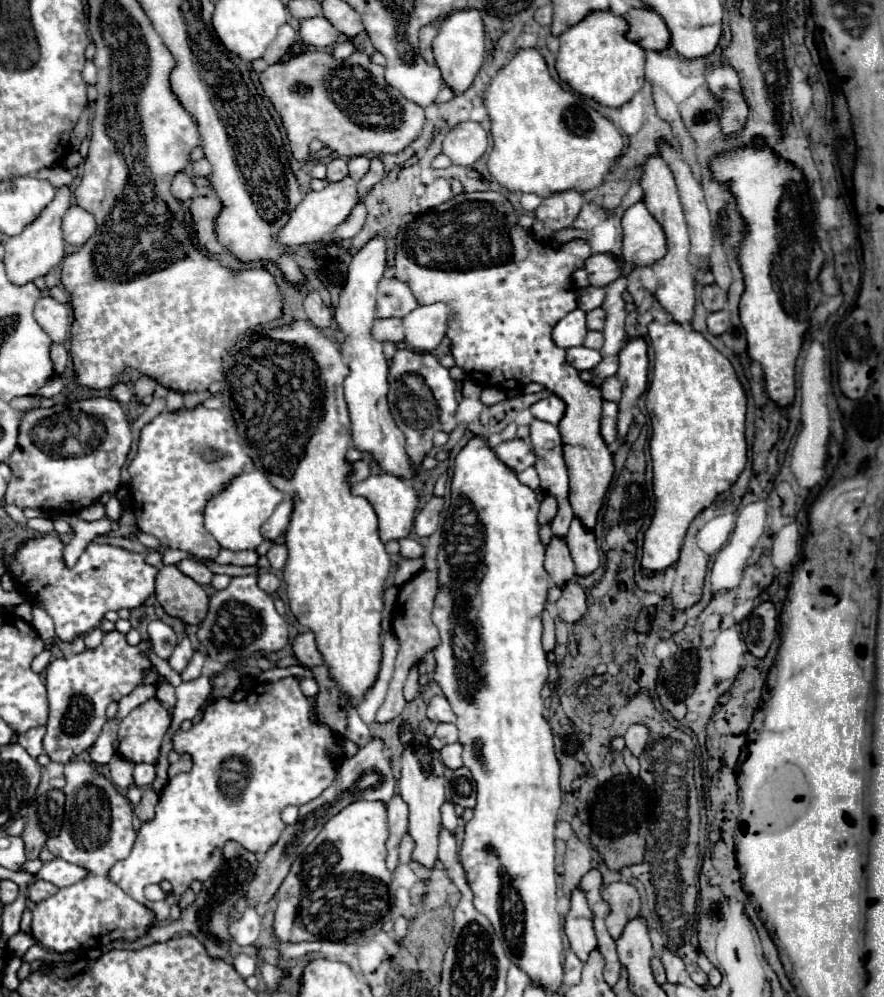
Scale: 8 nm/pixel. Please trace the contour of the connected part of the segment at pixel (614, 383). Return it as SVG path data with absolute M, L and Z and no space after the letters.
M609 376L607 380L603 380L601 394L603 394L605 400L619 402L619 398L621 398L621 384L619 384L619 380L615 376Z

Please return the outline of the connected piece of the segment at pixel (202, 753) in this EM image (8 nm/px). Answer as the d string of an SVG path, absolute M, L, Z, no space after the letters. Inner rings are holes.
M281 678L271 684L271 692L249 694L237 704L227 698L215 700L205 708L199 724L193 724L187 732L177 730L173 748L177 754L189 752L193 756L191 772L177 774L167 782L155 806L155 818L141 824L131 854L119 860L109 872L109 880L149 908L155 922L167 920L171 906L179 904L181 894L189 890L193 882L207 880L207 876L219 868L225 842L235 840L255 854L265 854L285 828L281 810L289 804L301 806L329 788L335 780L335 764L343 758L341 738L335 738L333 730L321 720L317 702L301 692L297 678ZM163 878L173 884L173 894L159 902L147 900L145 886L159 884Z

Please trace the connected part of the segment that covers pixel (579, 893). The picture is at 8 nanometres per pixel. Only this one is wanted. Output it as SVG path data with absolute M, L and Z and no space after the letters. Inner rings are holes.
M575 888L571 894L571 910L565 916L565 934L569 938L571 950L581 962L585 962L589 952L597 946L597 938L593 932L593 914L581 888Z

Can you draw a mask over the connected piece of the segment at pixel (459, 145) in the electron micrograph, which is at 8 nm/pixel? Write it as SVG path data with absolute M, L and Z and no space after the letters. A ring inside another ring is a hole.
M461 122L453 126L443 140L443 154L451 158L453 164L471 166L487 150L487 132L477 122Z

